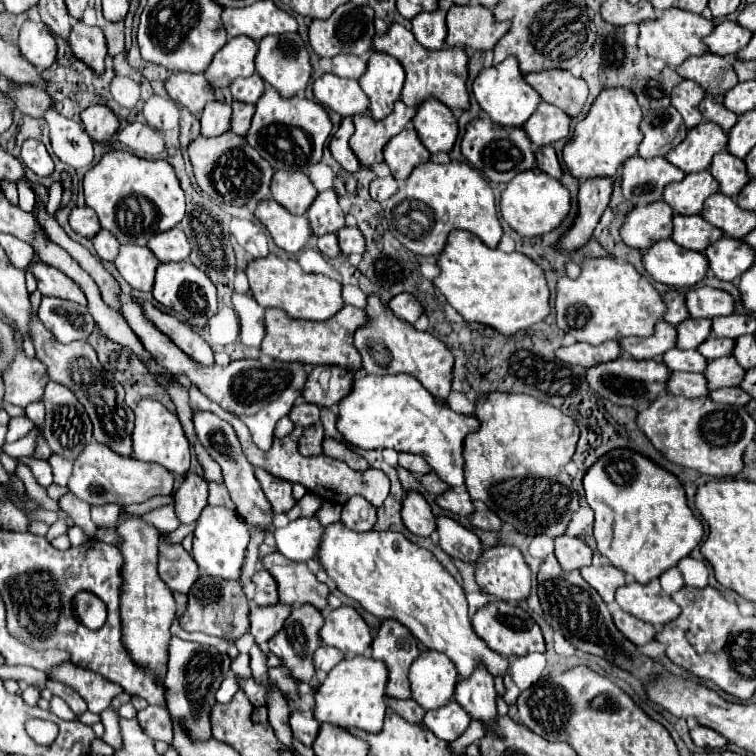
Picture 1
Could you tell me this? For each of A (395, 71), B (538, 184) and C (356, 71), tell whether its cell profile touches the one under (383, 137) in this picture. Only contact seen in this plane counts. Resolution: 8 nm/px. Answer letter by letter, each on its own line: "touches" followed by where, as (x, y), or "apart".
A: touches (387, 115)
B: apart
C: apart

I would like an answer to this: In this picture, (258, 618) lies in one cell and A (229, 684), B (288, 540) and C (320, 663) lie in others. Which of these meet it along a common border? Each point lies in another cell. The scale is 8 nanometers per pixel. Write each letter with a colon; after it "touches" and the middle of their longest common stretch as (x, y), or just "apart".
A: apart
B: apart
C: apart

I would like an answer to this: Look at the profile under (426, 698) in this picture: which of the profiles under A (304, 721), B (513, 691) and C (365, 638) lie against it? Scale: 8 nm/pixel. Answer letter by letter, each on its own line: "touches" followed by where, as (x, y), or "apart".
A: apart
B: apart
C: apart

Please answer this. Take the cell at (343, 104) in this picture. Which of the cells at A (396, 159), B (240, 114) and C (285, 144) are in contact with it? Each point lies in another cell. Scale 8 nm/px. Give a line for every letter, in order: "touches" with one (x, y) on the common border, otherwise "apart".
A: apart
B: apart
C: touches (321, 104)

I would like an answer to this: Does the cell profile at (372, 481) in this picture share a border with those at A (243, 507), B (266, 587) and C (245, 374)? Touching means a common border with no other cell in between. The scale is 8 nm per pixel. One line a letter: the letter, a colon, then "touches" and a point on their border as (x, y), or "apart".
A: touches (235, 432)
B: apart
C: touches (246, 427)

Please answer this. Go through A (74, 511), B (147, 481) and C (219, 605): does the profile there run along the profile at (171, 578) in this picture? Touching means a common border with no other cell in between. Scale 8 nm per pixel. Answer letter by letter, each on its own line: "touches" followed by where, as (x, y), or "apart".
A: apart
B: apart
C: touches (192, 584)

